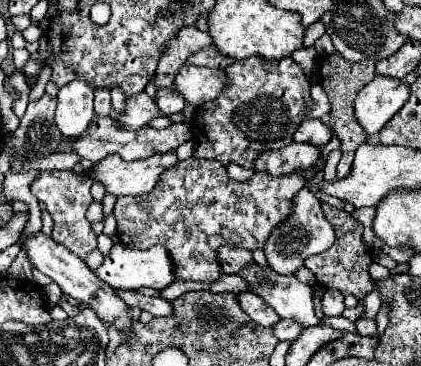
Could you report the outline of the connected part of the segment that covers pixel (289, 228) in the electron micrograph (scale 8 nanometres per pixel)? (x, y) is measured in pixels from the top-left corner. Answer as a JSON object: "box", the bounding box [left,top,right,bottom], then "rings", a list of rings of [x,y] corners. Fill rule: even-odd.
{"box":[264,187,334,275],"rings":[[[302,187],[302,191],[294,197],[294,213],[288,217],[286,223],[276,227],[272,235],[266,241],[264,253],[268,259],[268,265],[280,273],[280,275],[296,275],[296,271],[304,265],[304,259],[326,251],[334,243],[334,229],[324,219],[320,209],[320,199],[308,191],[308,187]]]}

